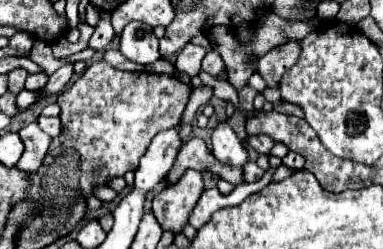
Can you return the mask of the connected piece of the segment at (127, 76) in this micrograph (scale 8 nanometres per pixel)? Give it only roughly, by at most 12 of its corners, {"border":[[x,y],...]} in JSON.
{"border":[[95,60],[57,98],[43,170],[77,154],[77,182],[135,170],[179,124],[173,74]]}

